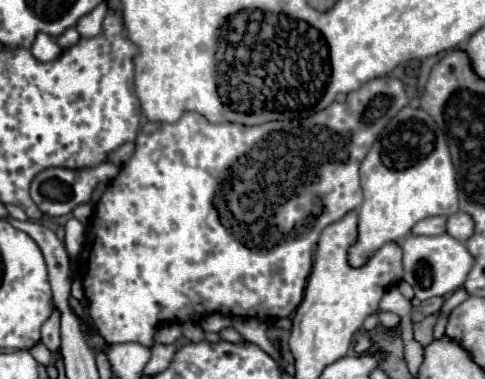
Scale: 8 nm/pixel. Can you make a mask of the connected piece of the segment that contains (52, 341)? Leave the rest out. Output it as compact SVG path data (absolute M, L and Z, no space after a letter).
M53 307L51 317L43 323L41 329L41 343L45 343L53 353L59 349L59 323L61 323L61 313L59 309Z

